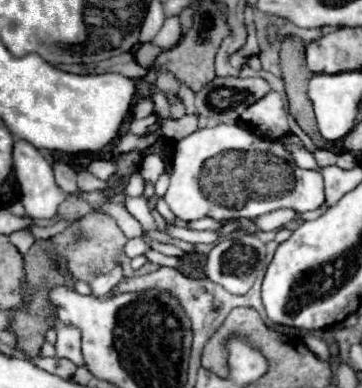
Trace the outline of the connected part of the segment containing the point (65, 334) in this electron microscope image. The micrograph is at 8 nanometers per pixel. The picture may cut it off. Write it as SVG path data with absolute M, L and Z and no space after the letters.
M60 325L56 331L58 331L58 341L56 341L58 357L70 359L76 365L82 365L80 331L76 331L76 327L72 327L72 325Z

